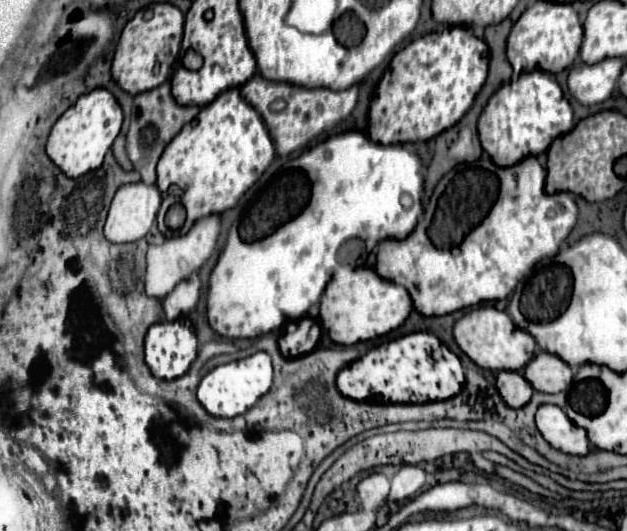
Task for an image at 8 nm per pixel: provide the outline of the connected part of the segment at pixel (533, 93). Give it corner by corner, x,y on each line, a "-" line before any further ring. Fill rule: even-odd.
544,71
522,73
516,81
502,85
486,103
478,133
482,149
498,167
512,167
528,155
540,155
548,149
554,137
568,133
574,127
574,113
562,87

